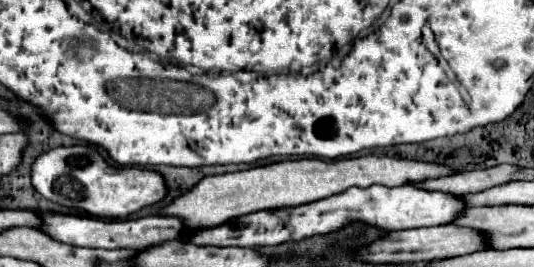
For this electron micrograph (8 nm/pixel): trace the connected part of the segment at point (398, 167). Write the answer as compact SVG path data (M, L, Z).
M363 155L363 157L337 159L337 161L321 161L321 159L281 161L281 163L271 163L271 165L263 165L263 167L255 167L247 171L205 177L191 191L187 191L179 199L175 199L169 207L165 207L161 215L181 217L187 229L217 227L229 219L235 219L247 213L325 199L325 197L343 193L345 189L353 185L369 187L377 183L385 187L399 187L409 181L425 181L425 179L435 179L435 177L451 175L451 173L455 171L437 163L407 161L407 159L377 157L377 155Z

